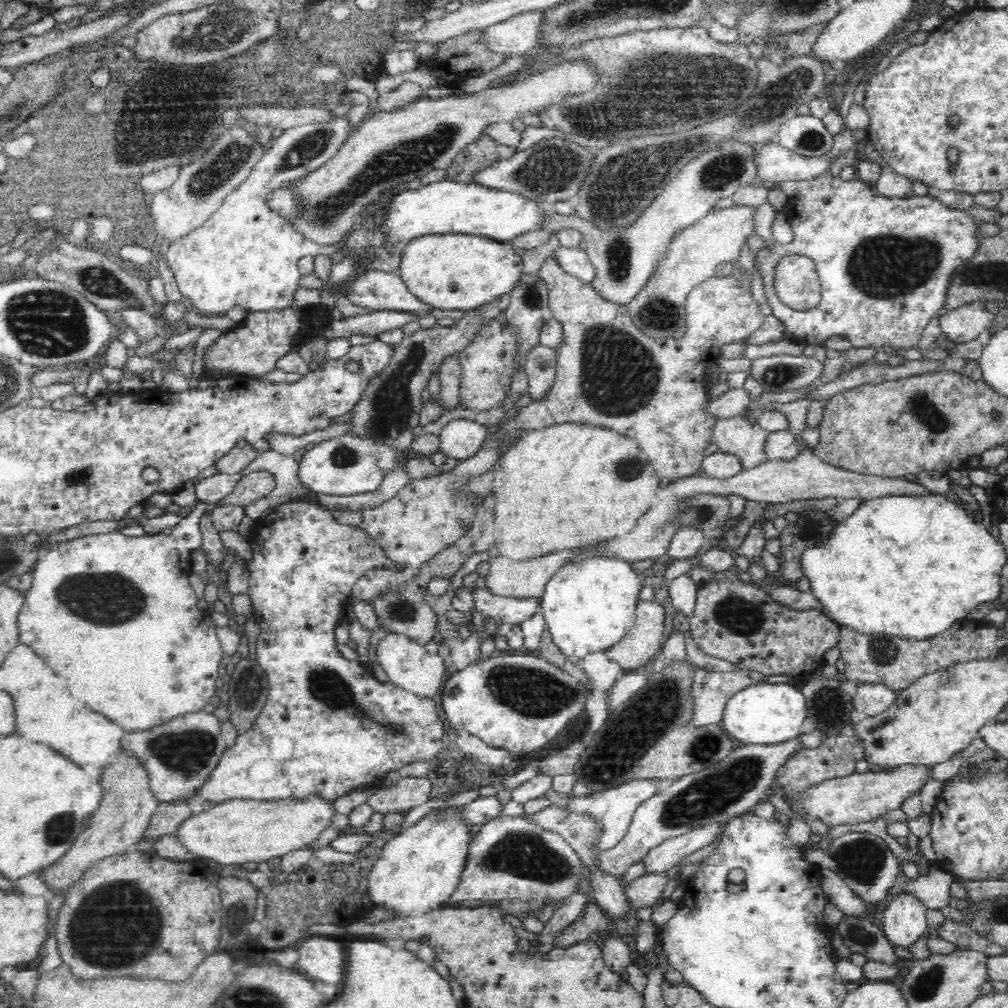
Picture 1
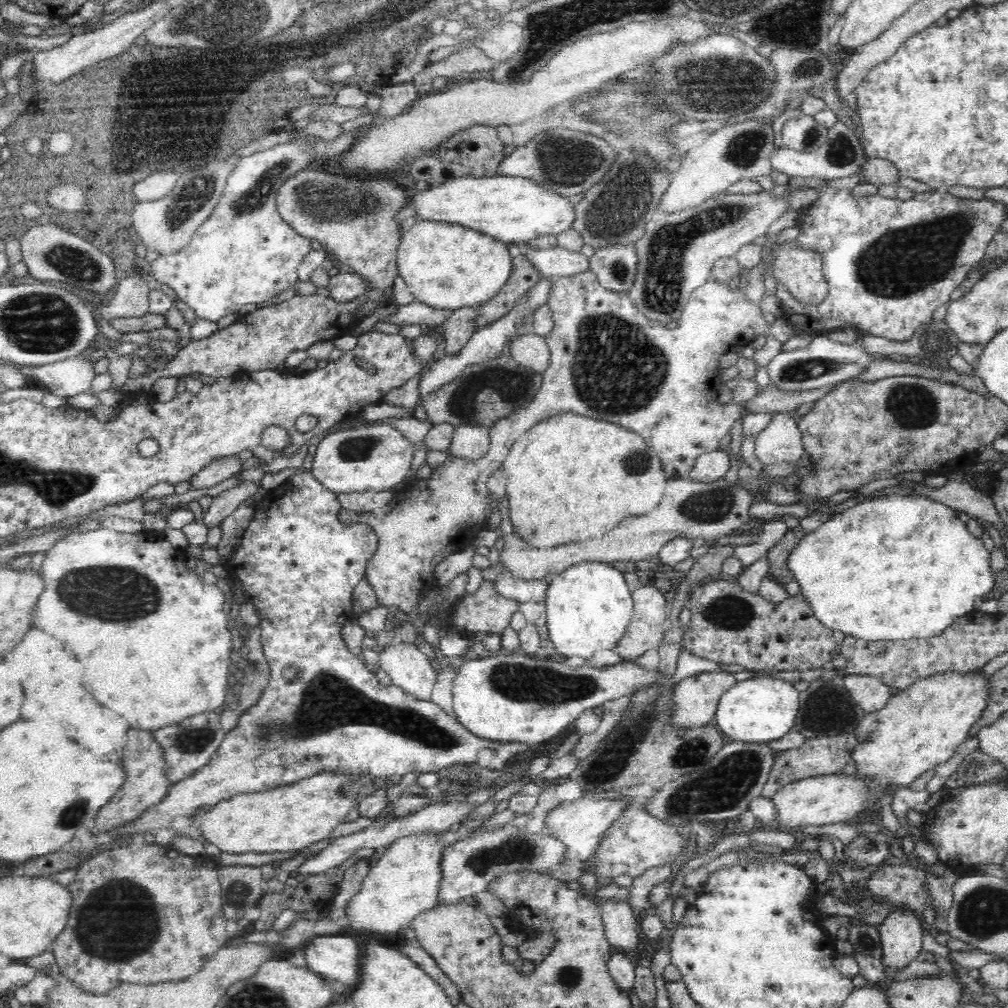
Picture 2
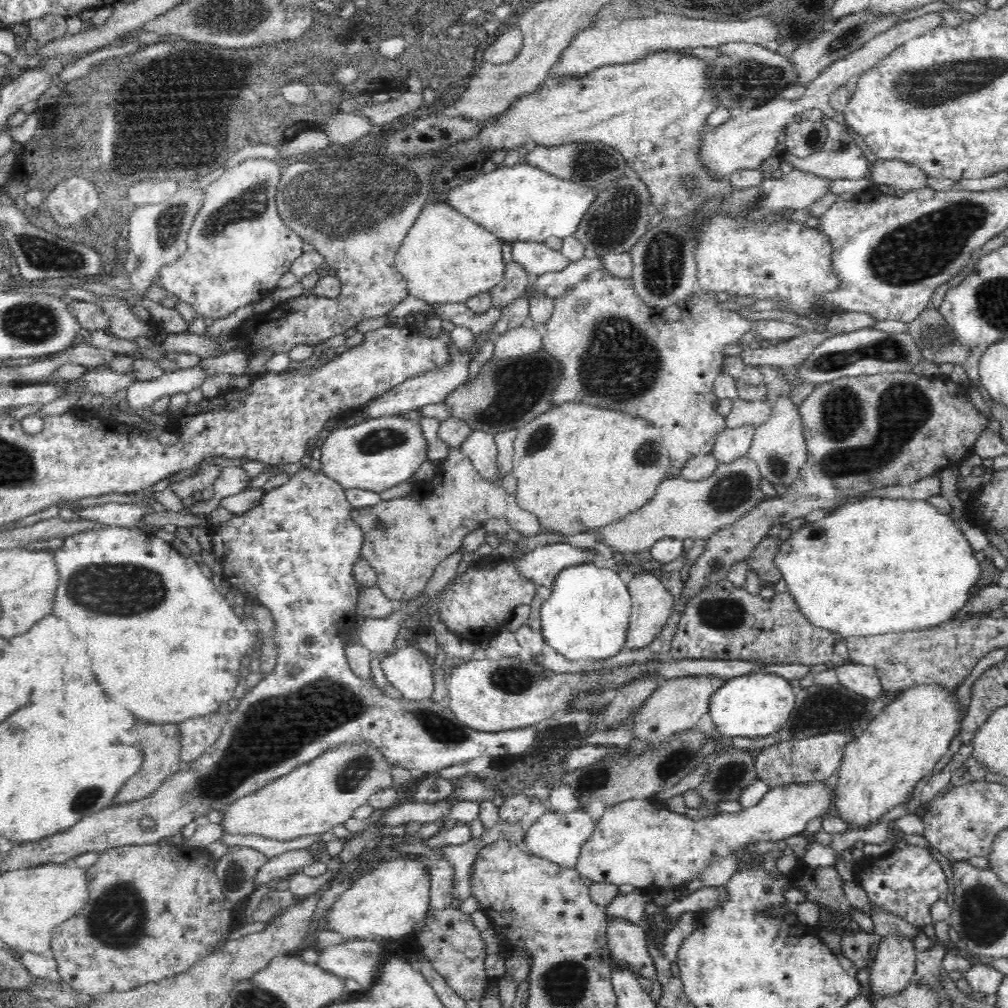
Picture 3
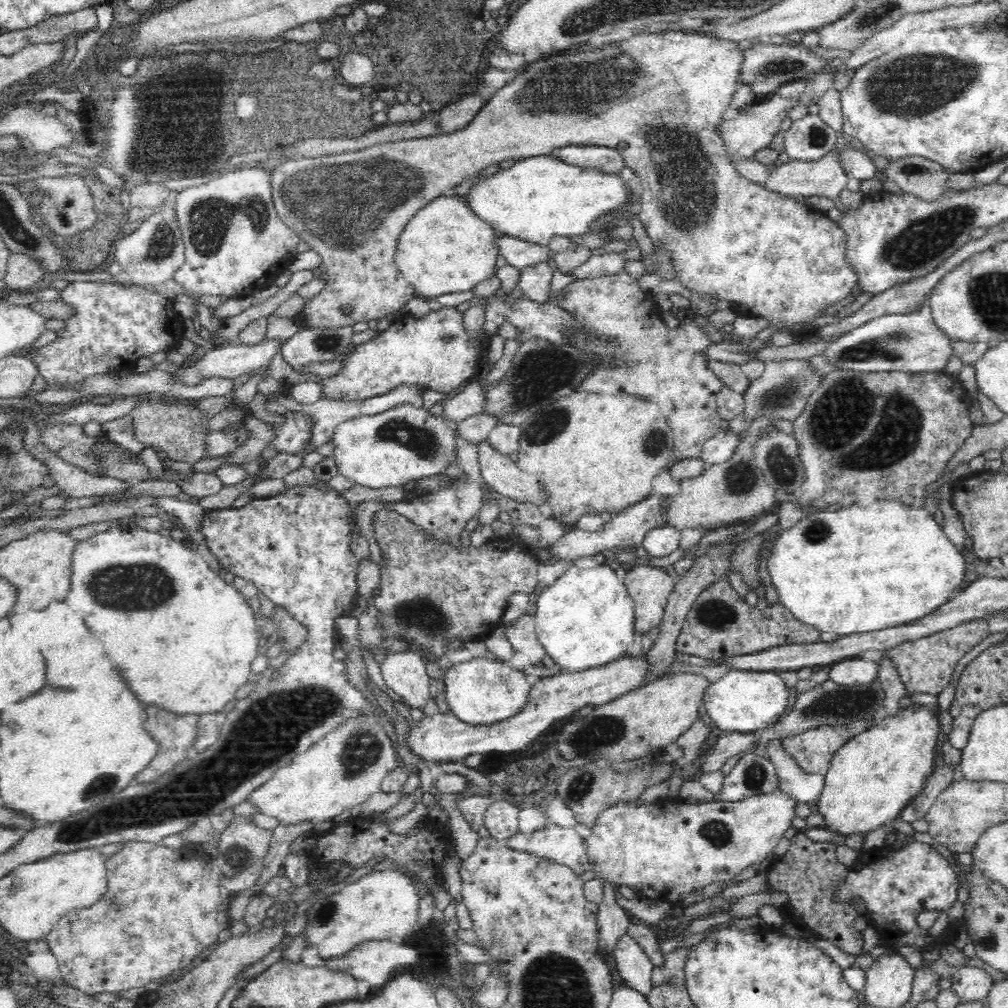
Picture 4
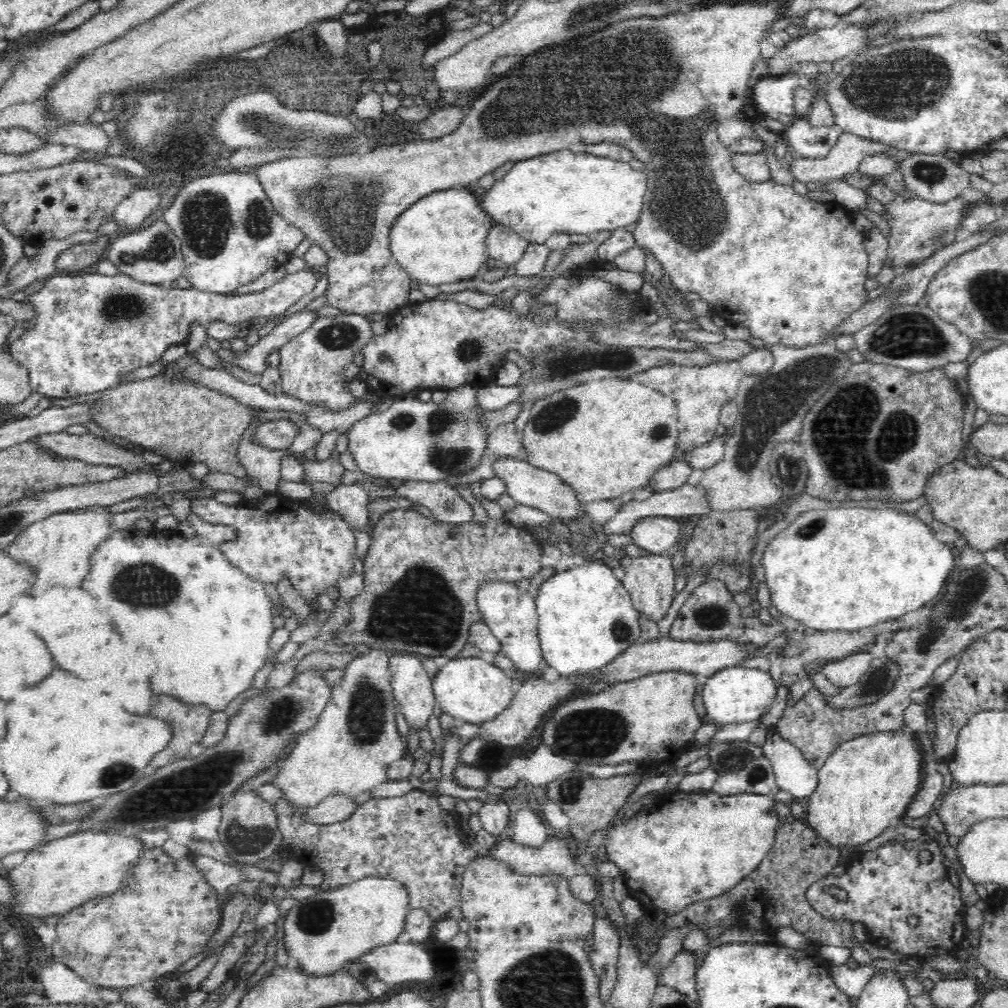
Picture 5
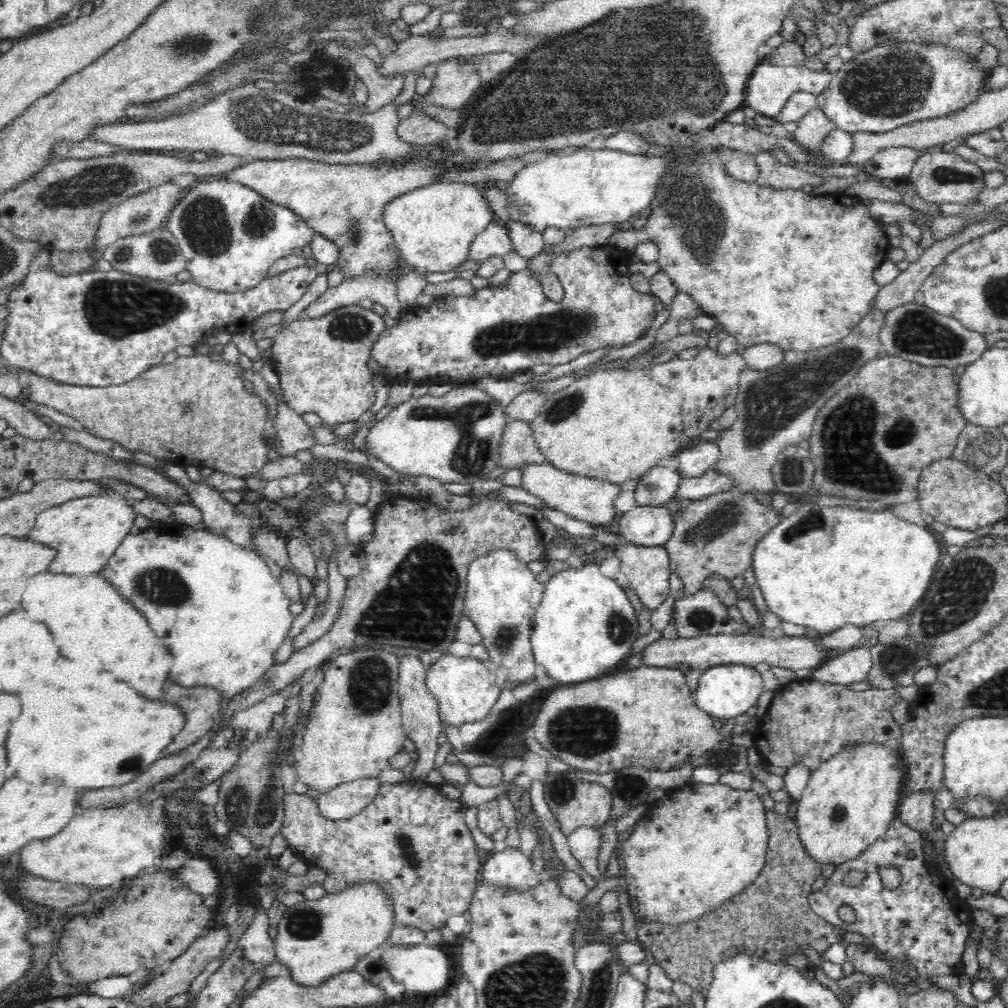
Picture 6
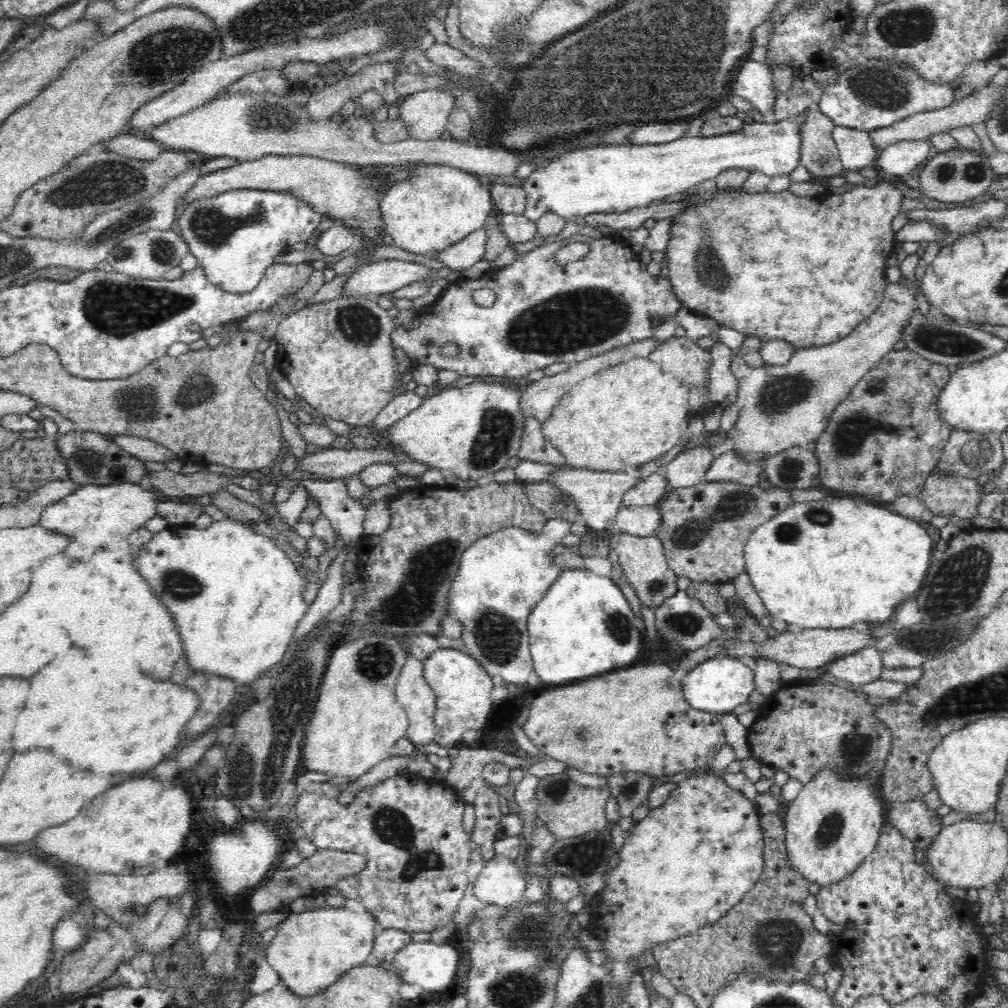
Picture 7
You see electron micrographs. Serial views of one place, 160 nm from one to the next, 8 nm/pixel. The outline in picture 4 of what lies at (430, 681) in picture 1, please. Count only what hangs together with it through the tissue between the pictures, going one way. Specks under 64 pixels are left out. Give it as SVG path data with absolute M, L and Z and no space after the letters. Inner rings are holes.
M419 650L398 651L386 656L380 670L389 690L393 690L409 708L422 709L430 700L427 657Z

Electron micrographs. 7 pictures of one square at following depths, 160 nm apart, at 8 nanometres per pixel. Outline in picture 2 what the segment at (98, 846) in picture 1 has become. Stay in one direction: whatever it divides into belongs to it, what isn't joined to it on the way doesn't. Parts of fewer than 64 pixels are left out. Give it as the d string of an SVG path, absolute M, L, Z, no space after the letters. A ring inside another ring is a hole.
M131 728L127 732L127 738L128 745L122 750L127 777L117 793L98 811L94 834L106 830L118 830L138 820L138 816L158 805L170 789L170 784L165 778L165 762L159 746L153 742L152 731Z

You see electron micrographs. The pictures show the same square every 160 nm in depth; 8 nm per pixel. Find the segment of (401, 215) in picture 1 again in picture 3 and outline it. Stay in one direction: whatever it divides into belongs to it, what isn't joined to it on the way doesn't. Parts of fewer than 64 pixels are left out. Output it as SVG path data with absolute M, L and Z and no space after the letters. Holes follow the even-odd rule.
M525 162L478 174L446 196L449 208L464 214L503 242L544 243L550 237L564 239L574 235L586 210L596 200L599 189L558 178Z

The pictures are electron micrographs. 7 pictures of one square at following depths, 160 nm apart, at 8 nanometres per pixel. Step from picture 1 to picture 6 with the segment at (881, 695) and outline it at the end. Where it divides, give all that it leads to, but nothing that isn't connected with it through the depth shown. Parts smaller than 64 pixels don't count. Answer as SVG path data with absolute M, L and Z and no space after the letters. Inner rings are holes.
M860 645L833 656L813 669L812 680L848 685L866 681L871 668L871 652Z

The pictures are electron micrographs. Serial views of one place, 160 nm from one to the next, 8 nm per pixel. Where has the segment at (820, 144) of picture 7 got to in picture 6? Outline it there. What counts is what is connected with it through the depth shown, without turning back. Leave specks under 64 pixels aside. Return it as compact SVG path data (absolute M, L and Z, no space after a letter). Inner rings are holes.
M819 108L808 112L799 122L797 129L791 134L802 148L806 149L812 156L826 159L821 156L817 146L825 136L836 128L835 122L820 111Z

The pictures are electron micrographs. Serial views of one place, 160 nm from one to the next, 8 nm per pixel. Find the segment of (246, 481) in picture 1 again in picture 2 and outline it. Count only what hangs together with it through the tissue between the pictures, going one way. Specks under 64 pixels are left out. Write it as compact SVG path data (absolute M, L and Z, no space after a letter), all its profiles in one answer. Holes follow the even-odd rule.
M239 483L214 497L210 508L202 513L201 523L204 526L220 525L236 508L244 502L253 502L253 496L262 484Z

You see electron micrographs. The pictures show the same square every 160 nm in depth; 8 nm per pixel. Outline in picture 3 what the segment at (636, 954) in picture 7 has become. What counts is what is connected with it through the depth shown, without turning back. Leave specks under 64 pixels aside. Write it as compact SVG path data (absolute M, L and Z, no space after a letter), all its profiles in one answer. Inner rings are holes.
M823 779L769 789L757 805L699 820L658 808L652 804L652 799L622 801L604 809L598 817L598 824L584 843L575 869L594 883L632 884L645 888L645 893L652 897L668 884L680 884L689 889L700 878L700 870L708 868L712 860L734 856L756 842L774 842L798 835L812 818L824 818L833 813L834 804L836 791Z

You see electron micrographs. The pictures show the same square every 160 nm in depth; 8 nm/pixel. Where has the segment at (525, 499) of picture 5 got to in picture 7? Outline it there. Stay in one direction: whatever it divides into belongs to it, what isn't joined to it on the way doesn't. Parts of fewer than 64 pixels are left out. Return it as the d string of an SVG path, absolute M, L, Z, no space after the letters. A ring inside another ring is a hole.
M566 466L554 468L554 472L548 478L551 484L572 497L578 508L580 518L583 518L592 530L603 530L614 523L616 514L623 506L621 502L624 494L643 480L634 470L624 473L609 473L594 469L566 469Z

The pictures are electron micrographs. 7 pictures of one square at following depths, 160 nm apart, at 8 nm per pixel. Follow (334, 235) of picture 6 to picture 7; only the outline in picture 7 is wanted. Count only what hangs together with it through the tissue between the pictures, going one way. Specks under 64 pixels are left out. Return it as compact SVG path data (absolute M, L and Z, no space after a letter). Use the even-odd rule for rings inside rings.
M266 155L254 160L239 161L236 166L202 175L180 200L180 207L196 198L210 198L228 190L256 189L264 192L292 193L292 196L304 201L316 214L324 214L328 218L332 216L334 220L350 224L352 228L362 232L366 240L374 242L385 229L381 212L378 212L378 204L382 200L382 196L378 196L380 186L380 178L370 180L356 172L356 166L316 157Z

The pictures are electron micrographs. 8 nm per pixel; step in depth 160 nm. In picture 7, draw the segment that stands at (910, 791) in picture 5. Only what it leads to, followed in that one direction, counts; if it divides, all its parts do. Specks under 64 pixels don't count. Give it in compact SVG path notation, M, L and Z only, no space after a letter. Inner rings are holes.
M825 767L824 770L820 770L816 773L816 776L810 780L808 784L803 786L803 789L799 792L798 796L791 802L790 806L784 814L784 822L786 825L786 845L787 854L789 855L791 867L803 874L803 877L812 884L818 884L818 886L828 886L829 883L837 882L838 879L844 878L850 871L856 870L856 867L860 866L860 863L876 848L879 836L884 826L884 804L878 796L878 792L874 790L874 780L867 778L869 774L862 775L861 777L848 777L848 775L842 775L838 769L832 769L832 767Z

